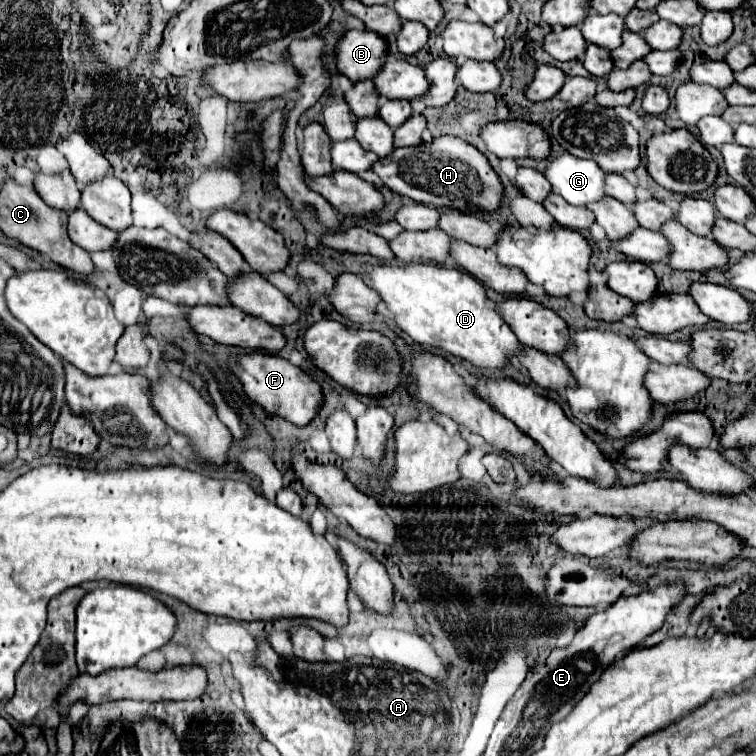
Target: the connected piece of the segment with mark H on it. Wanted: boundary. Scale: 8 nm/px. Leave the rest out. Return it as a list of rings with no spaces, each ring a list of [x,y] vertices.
[[[438,137],[430,145],[422,143],[398,149],[398,163],[392,157],[384,157],[376,161],[372,169],[390,191],[432,207],[452,207],[458,211],[478,209],[490,213],[500,207],[504,197],[504,185],[484,153],[456,137]]]

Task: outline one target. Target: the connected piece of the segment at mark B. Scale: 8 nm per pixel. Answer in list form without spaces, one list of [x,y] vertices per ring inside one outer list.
[[[348,31],[336,47],[340,71],[352,81],[366,81],[380,73],[386,61],[386,41],[372,31]]]

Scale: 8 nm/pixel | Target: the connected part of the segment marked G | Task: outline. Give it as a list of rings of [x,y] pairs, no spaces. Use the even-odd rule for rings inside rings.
[[[570,153],[550,161],[546,177],[554,193],[562,195],[572,205],[588,205],[606,197],[606,173],[592,159],[578,159]]]

